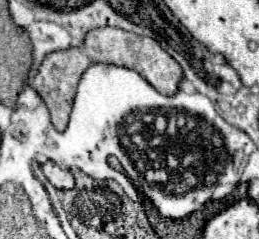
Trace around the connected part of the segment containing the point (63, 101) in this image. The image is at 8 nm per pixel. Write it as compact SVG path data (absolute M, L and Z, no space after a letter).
M110 26L96 28L96 30L88 32L82 46L48 54L44 58L36 78L30 82L30 86L44 98L44 102L50 110L50 116L52 116L52 124L58 132L66 130L66 126L68 126L68 116L70 116L72 102L74 102L74 96L76 96L76 88L78 88L82 74L86 72L88 66L92 66L96 62L136 70L148 84L152 84L164 96L174 96L180 80L184 78L180 64L168 52L164 52L162 46L154 38L138 36L138 34L126 32L122 28L110 28Z

